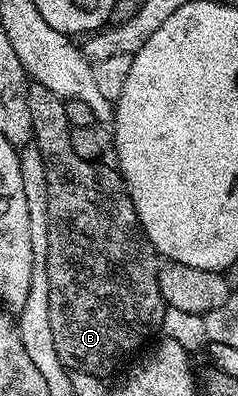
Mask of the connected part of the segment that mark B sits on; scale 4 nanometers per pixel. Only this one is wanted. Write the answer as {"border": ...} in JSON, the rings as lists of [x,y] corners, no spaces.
{"border":[[[30,82],[27,109],[33,126],[32,142],[39,157],[43,157],[43,169],[47,172],[47,285],[55,353],[59,353],[59,361],[70,372],[109,377],[124,355],[131,354],[144,339],[152,340],[158,334],[156,331],[165,319],[167,308],[163,293],[159,293],[159,256],[141,227],[121,172],[112,166],[104,167],[104,162],[78,157],[71,149],[65,100],[51,93],[47,85]]]}

